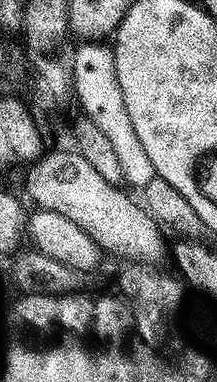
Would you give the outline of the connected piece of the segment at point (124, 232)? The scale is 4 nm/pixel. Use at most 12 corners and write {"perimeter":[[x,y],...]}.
{"perimeter":[[75,149],[27,167],[33,207],[103,251],[156,260],[158,224]]}

